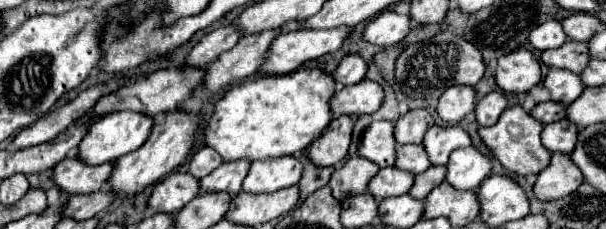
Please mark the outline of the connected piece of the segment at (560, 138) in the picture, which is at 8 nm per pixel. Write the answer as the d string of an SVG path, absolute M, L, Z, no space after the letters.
M570 120L552 122L542 130L542 144L550 152L570 154L576 146L576 140L578 140L578 126L572 124Z

